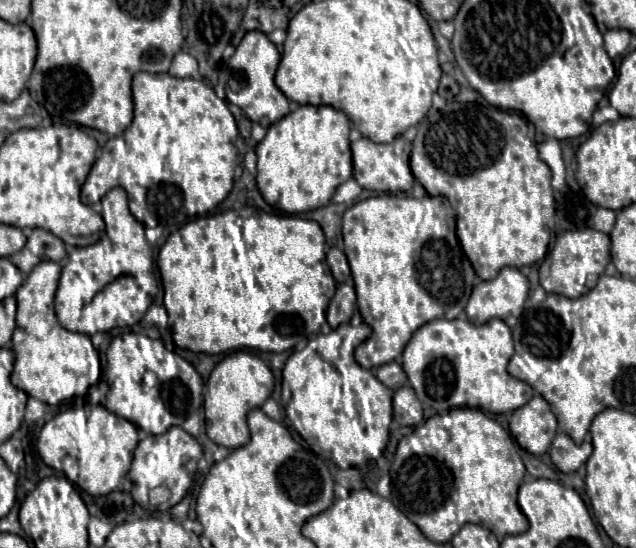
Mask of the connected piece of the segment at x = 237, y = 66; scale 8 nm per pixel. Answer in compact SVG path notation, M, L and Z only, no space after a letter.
M248 32L228 62L228 74L232 80L228 82L226 88L226 100L242 108L252 122L258 122L264 128L272 126L276 120L284 118L290 112L288 98L274 84L278 62L280 62L280 52L266 38L264 32Z

